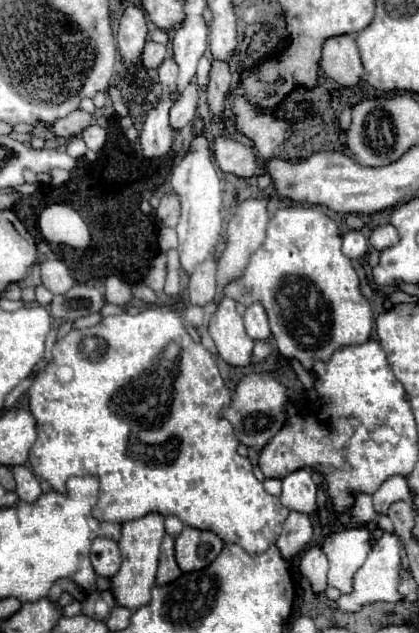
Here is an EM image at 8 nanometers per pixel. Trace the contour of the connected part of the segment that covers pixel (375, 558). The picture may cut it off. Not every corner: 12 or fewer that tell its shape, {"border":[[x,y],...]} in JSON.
{"border":[[383,533],[363,567],[353,593],[341,595],[341,611],[365,603],[401,603],[403,541]]}

